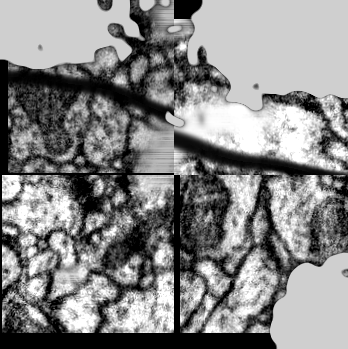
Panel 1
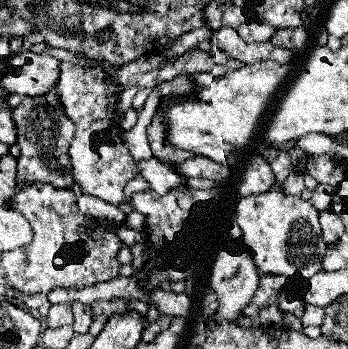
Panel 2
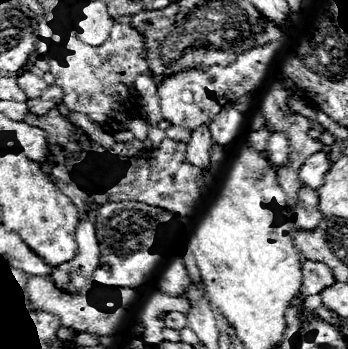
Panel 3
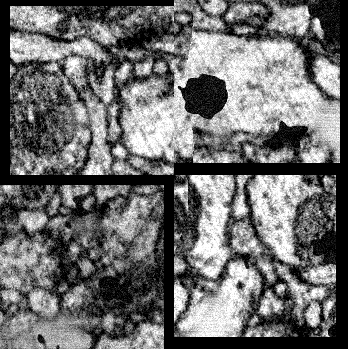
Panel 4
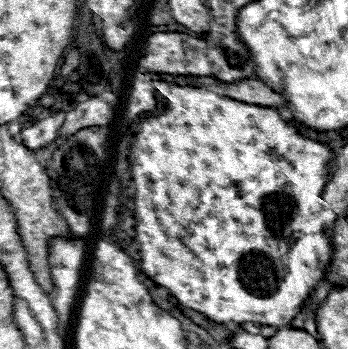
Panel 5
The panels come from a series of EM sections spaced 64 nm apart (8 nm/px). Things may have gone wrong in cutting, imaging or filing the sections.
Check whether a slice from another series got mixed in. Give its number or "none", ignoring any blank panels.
5

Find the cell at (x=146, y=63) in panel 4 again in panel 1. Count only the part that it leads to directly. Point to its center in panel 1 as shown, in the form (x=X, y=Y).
(x=140, y=69)

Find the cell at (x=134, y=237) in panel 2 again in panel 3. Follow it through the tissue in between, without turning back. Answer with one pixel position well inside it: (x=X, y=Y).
(x=138, y=127)

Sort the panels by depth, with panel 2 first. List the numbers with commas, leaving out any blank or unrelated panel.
2, 3, 1, 4

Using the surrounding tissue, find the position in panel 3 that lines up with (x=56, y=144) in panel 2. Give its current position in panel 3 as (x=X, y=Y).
(x=200, y=41)

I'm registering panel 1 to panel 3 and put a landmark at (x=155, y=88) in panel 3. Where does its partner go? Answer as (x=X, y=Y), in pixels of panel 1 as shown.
(x=85, y=163)

